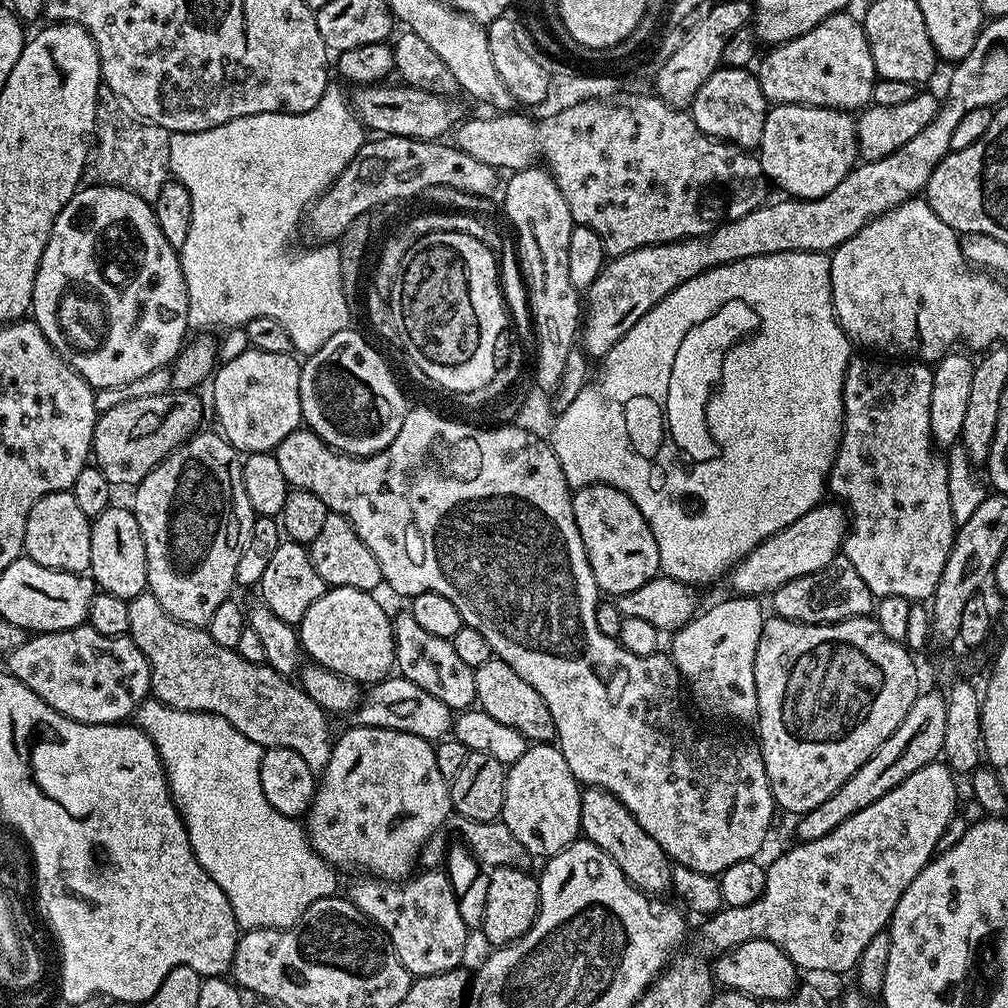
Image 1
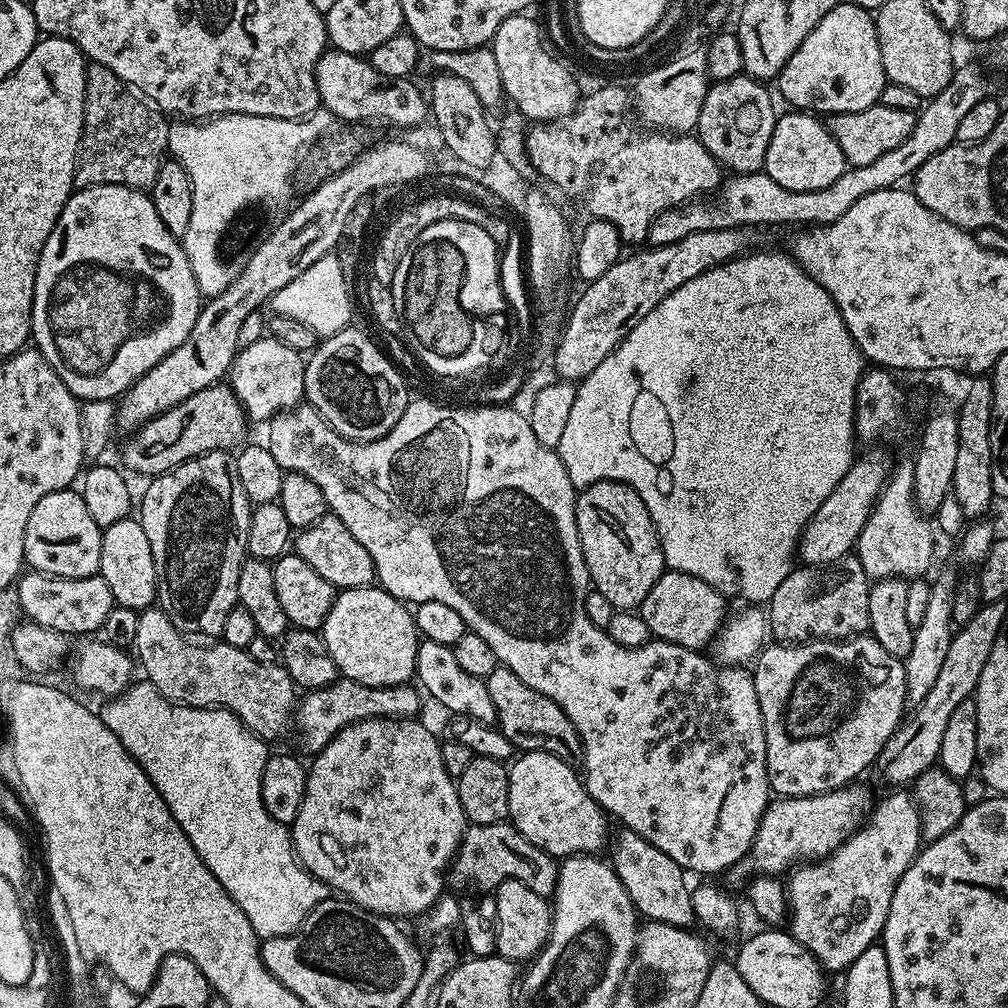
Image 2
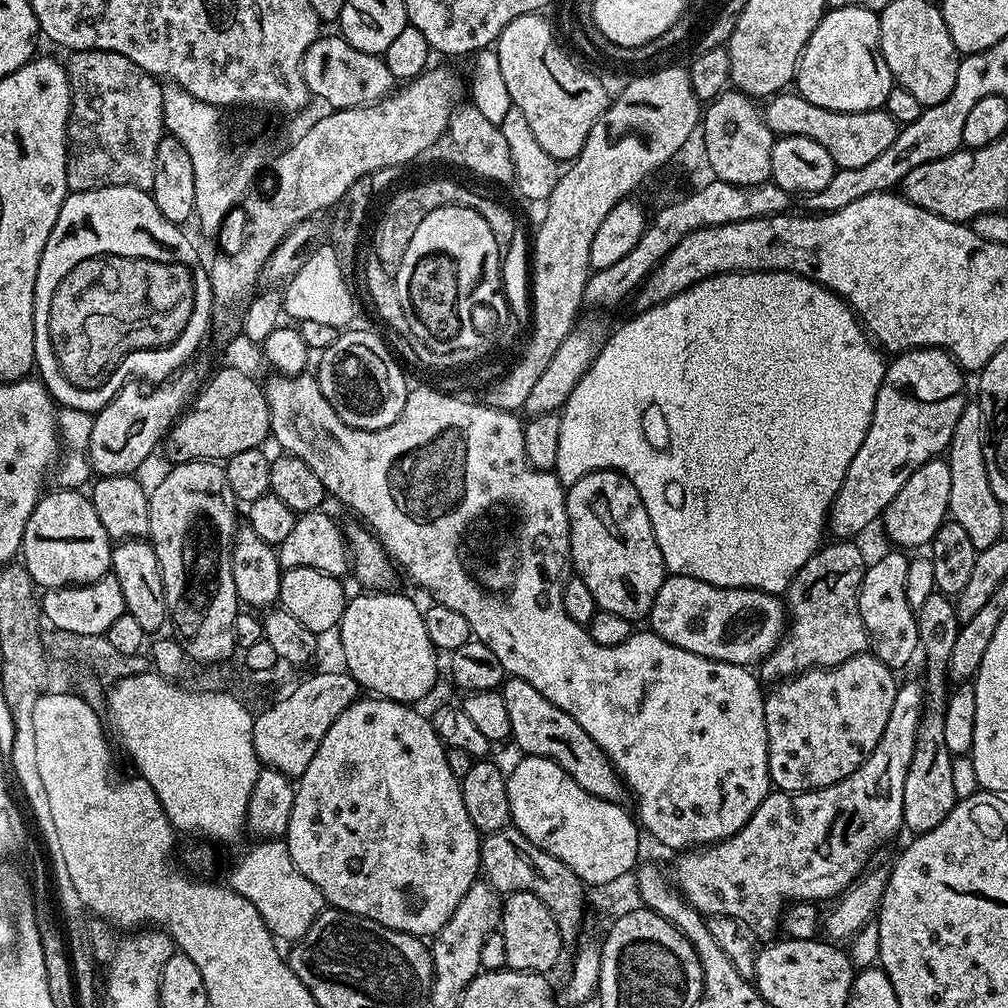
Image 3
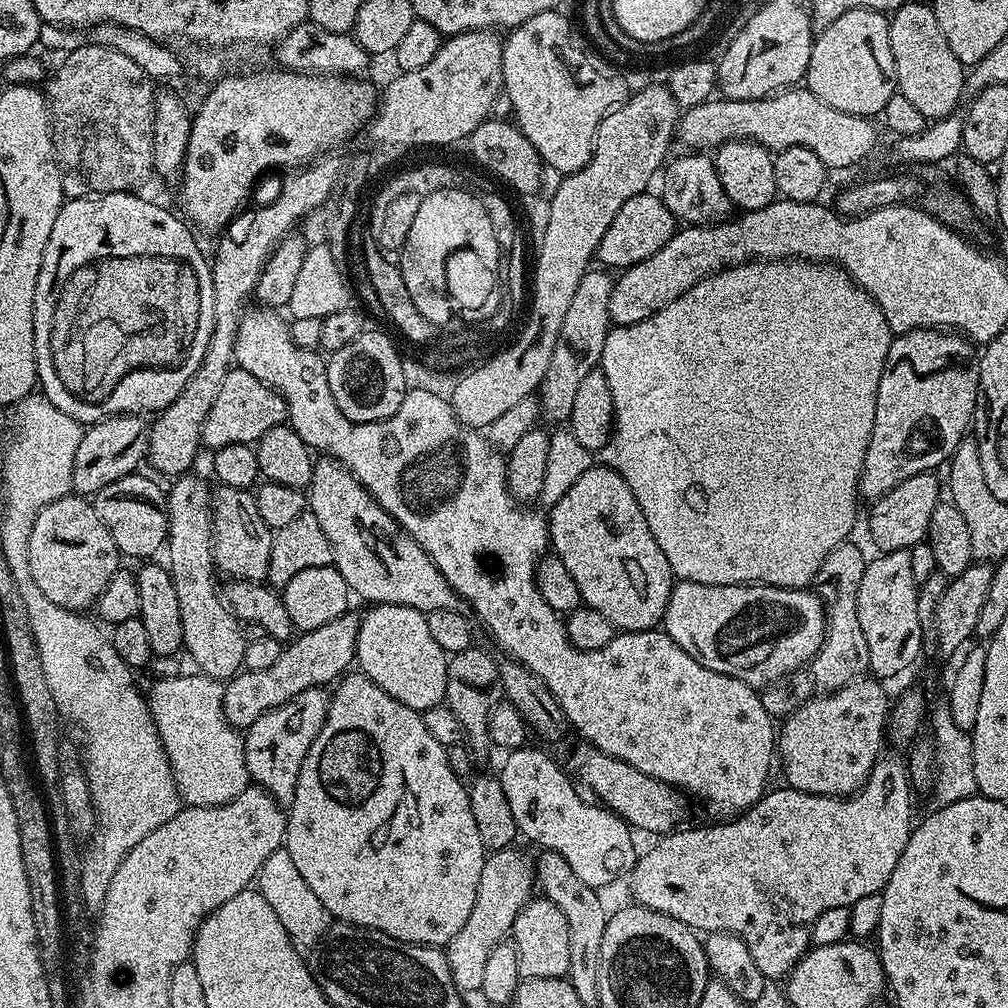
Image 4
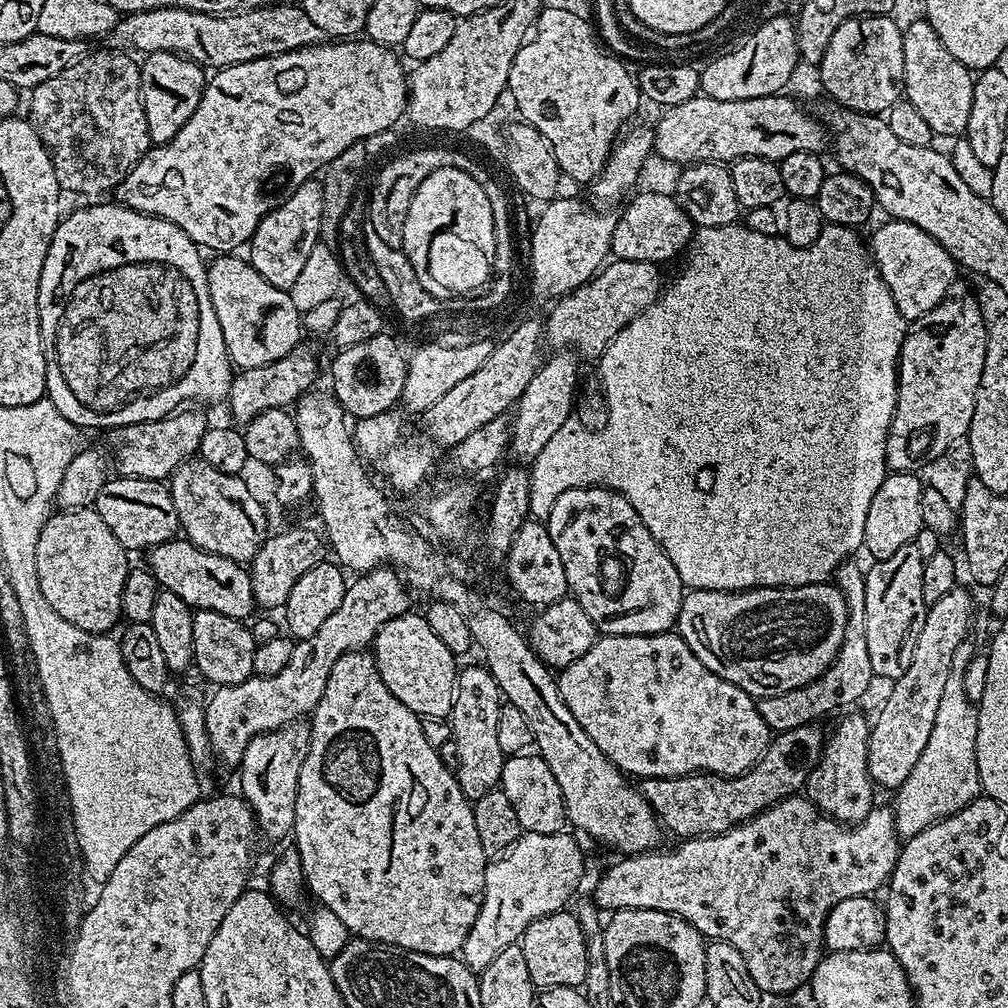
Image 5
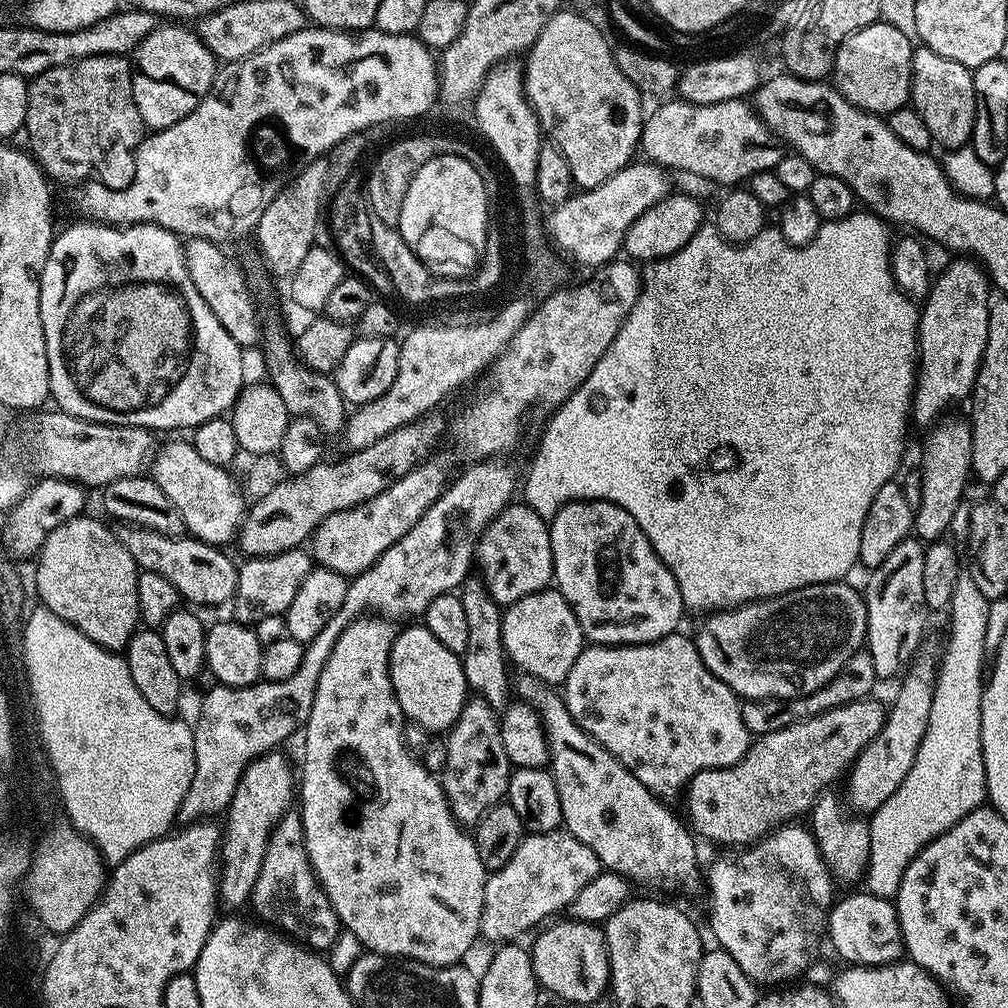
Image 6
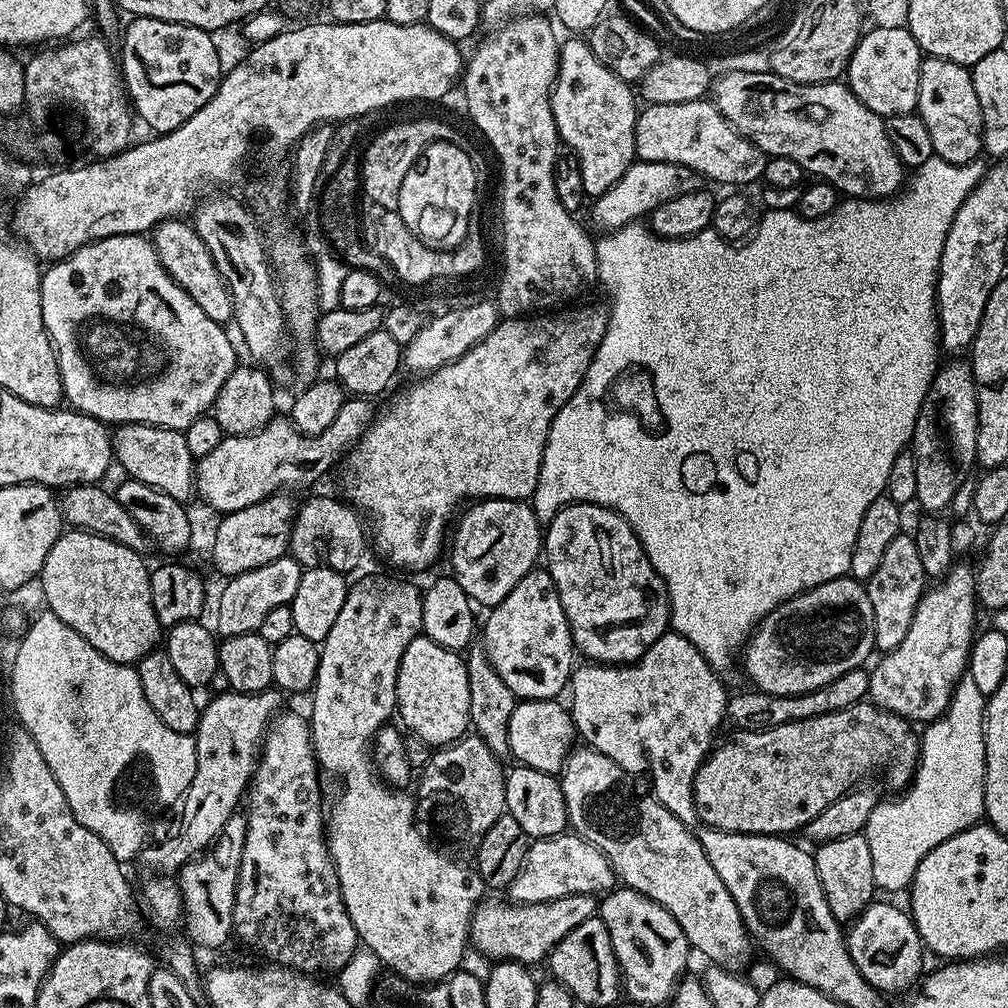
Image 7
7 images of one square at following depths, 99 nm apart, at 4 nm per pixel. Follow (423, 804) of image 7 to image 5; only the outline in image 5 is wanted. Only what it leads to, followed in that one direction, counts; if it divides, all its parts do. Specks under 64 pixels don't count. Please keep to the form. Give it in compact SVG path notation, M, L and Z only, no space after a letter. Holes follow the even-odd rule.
M476 664L459 669L456 697L452 699L450 713L452 735L458 742L458 766L454 769L456 780L470 802L482 798L482 794L497 791L506 759L502 746L498 746L498 718L502 703L500 688L488 669Z

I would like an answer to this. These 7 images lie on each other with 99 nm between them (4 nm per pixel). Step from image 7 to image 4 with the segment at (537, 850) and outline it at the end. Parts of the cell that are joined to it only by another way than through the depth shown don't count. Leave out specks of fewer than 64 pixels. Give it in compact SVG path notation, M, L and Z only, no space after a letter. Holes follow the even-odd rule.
M516 850L493 852L482 866L482 878L478 886L478 894L474 902L474 910L470 910L470 918L466 918L466 926L454 934L454 938L446 946L446 955L450 974L461 993L479 993L482 986L482 974L486 971L486 958L494 946L498 946L511 933L514 918L528 905L534 896L534 864Z

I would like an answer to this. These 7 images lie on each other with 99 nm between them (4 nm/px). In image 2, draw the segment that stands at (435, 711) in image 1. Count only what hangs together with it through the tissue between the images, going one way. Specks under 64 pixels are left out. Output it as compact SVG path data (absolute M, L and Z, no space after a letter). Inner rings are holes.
M337 678L330 686L313 688L299 697L294 709L294 732L300 735L301 746L309 754L315 754L354 722L410 720L419 717L421 693L412 687L411 683L398 686L362 686L362 682Z

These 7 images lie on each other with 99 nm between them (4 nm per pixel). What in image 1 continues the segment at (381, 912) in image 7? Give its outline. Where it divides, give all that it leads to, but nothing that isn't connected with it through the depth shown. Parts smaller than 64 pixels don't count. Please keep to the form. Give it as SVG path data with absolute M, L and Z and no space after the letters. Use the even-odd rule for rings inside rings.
M348 726L341 736L339 733L332 745L330 762L316 785L316 796L306 813L306 831L313 850L328 864L360 868L356 870L369 876L385 880L411 877L427 840L440 827L444 828L453 815L449 781L442 778L435 753L433 741L402 730Z

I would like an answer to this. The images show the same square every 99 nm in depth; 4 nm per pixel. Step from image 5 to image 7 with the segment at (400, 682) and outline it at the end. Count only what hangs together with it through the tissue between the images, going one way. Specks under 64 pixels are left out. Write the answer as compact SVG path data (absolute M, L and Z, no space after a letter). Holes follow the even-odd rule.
M423 634L415 636L398 666L396 706L409 733L424 738L431 746L455 744L470 728L470 682L466 682L461 653L438 646Z

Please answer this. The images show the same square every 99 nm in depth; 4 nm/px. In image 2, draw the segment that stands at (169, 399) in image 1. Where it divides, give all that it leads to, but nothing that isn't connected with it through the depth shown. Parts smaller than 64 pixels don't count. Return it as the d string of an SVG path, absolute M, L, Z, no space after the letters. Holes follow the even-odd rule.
M224 382L211 384L206 390L198 390L198 394L190 394L186 402L178 402L178 406L135 429L124 444L123 467L129 473L141 472L147 478L155 478L203 452L222 452L243 445L244 431L248 427L250 421L232 387Z

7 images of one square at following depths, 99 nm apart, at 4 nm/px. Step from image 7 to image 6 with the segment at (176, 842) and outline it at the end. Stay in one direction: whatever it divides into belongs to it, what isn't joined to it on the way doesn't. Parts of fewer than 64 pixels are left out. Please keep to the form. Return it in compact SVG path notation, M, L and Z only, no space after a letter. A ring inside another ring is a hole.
M482 458L461 474L453 479L444 492L426 510L426 514L411 530L390 550L386 550L375 560L370 567L361 572L360 575L351 577L348 589L346 590L346 602L322 626L322 630L313 640L304 644L302 654L302 666L298 666L298 674L294 678L286 678L282 682L261 679L259 682L241 688L226 688L223 686L212 686L204 696L200 704L200 713L194 719L194 778L190 782L190 790L186 790L186 798L180 803L180 814L178 817L181 825L195 824L197 820L205 818L216 818L227 813L230 802L234 798L234 790L238 790L238 782L246 770L246 766L252 760L265 756L267 752L279 749L283 740L288 740L292 735L299 733L308 723L308 715L314 706L314 698L318 690L318 678L322 678L322 666L326 666L326 658L330 658L330 650L334 650L334 642L350 626L350 622L359 620L365 614L383 616L393 622L400 622L403 616L423 617L426 606L434 602L447 592L455 593L469 579L471 570L474 568L476 558L476 543L480 535L488 528L495 516L504 508L507 508L513 499L512 491L517 491L518 476L516 480L516 468L507 464L504 458Z

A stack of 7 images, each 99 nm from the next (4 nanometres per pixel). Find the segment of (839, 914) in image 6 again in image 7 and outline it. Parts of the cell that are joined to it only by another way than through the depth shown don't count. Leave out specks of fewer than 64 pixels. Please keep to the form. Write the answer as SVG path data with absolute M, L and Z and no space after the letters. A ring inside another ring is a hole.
M869 904L847 925L846 939L854 966L858 966L862 978L866 978L866 982L882 994L907 993L921 979L920 967L924 964L926 949L911 915L905 909L903 912L898 905Z

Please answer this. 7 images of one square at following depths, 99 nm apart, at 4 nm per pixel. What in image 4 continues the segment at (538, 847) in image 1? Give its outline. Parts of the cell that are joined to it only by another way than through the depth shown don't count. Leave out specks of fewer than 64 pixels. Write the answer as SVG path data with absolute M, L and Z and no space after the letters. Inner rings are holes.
M525 746L509 751L505 755L508 757L504 760L504 769L499 769L498 772L502 790L506 790L506 799L510 801L510 810L514 814L517 833L523 839L525 836L526 839L541 844L539 846L541 849L561 855L569 863L571 870L574 870L587 886L596 889L606 882L627 877L638 859L636 844L632 841L634 832L628 821L617 816L615 812L609 812L599 803L587 804L580 797L581 789L574 783L573 777L563 767L560 769L546 753L532 747Z

